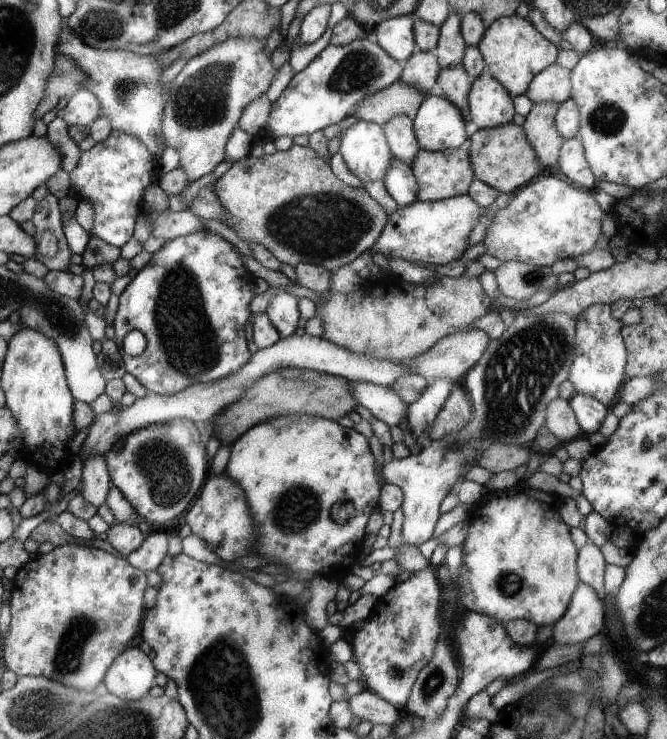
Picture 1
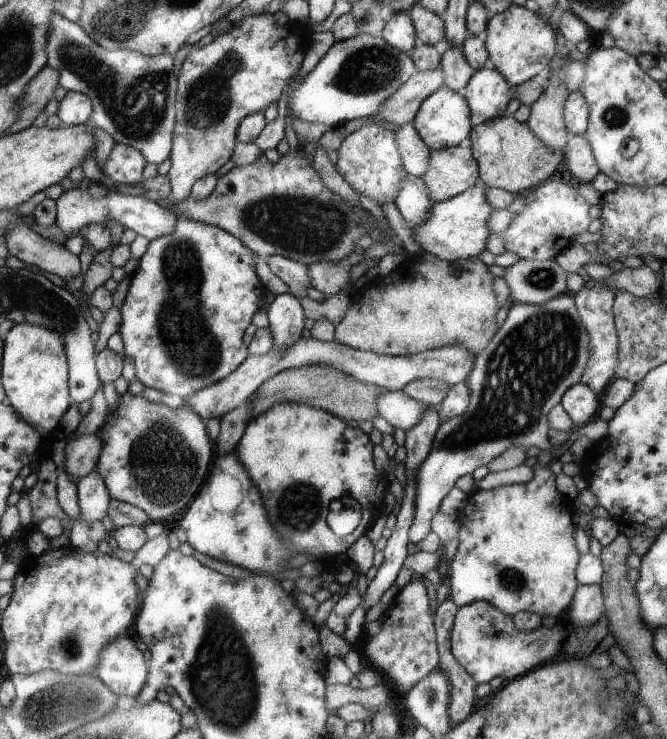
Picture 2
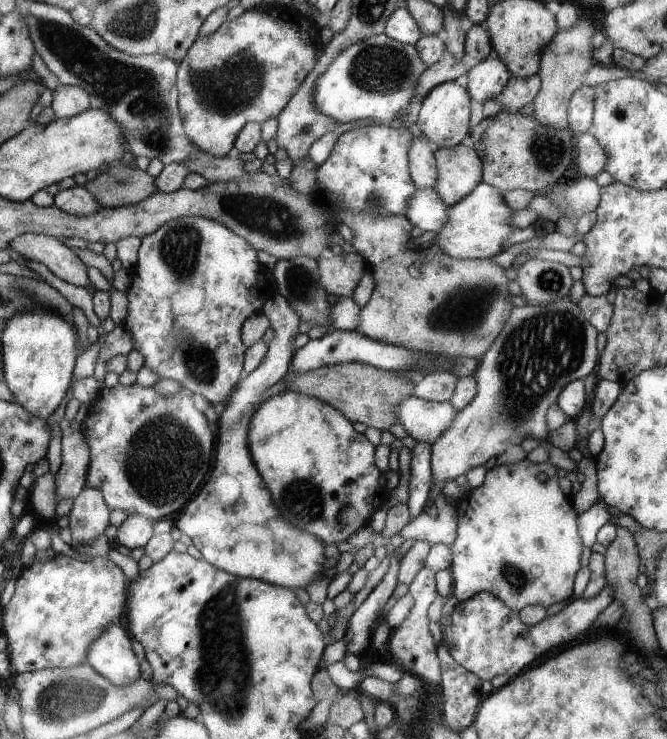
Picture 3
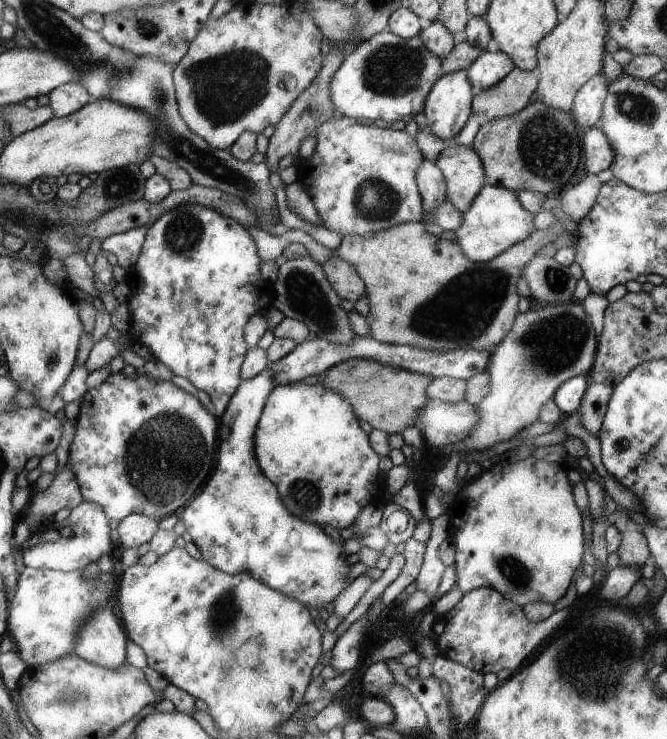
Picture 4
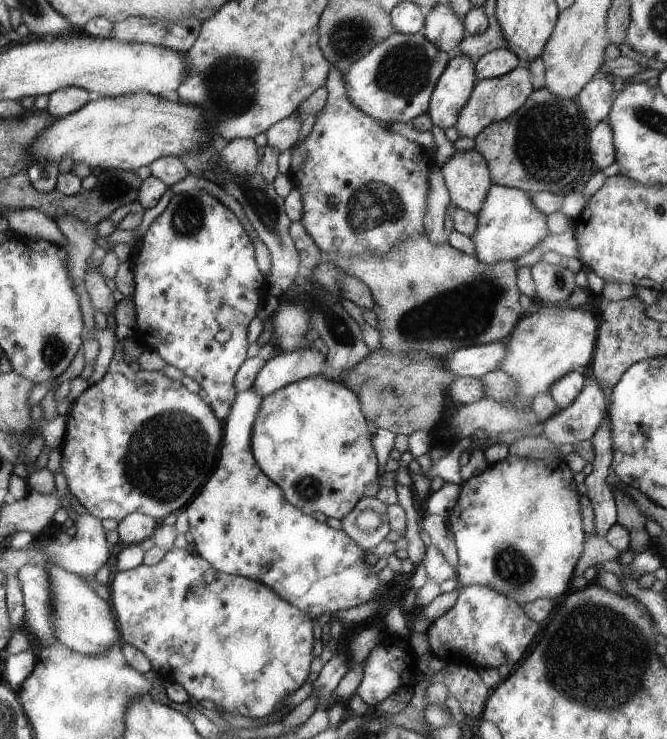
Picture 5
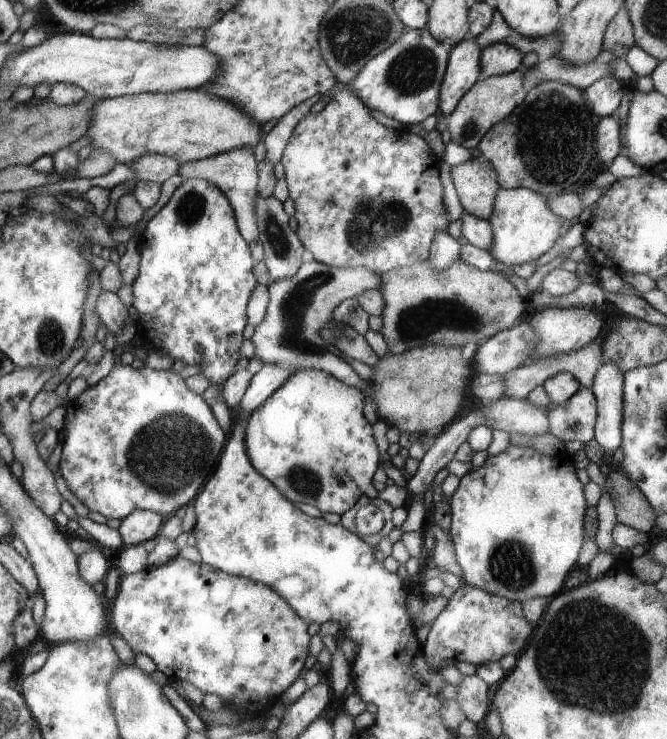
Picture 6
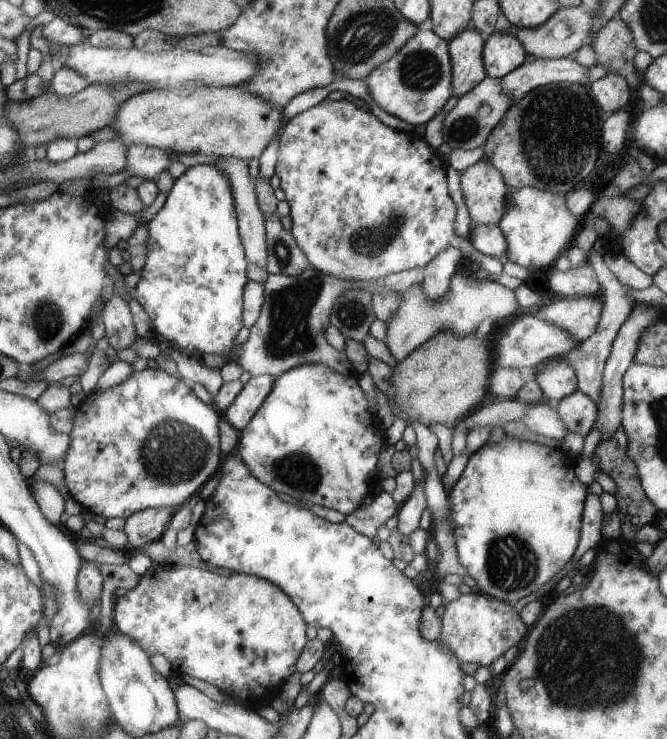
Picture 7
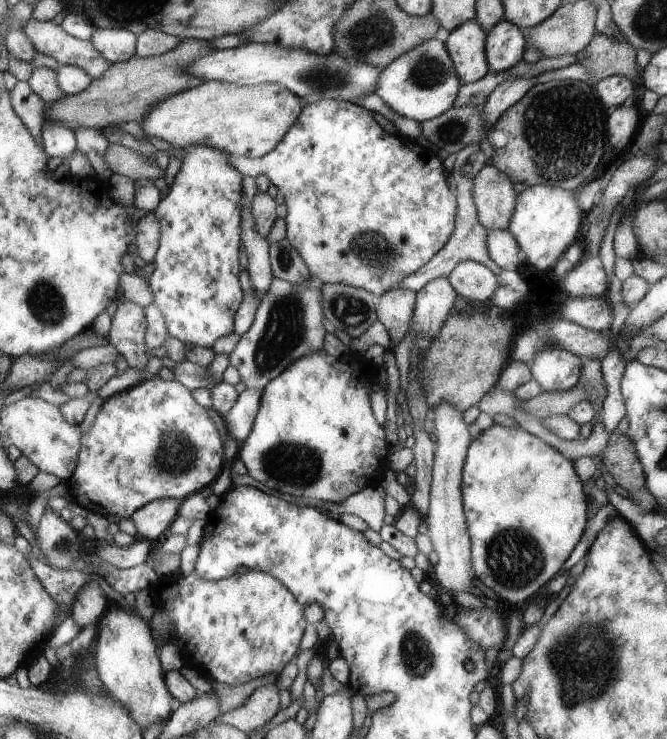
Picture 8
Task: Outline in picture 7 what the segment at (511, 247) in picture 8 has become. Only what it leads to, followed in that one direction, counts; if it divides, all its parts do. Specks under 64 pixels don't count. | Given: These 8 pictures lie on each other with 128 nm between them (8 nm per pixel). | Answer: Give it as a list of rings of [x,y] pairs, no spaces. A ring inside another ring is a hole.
[[[471,224],[469,242],[481,254],[507,260],[507,243],[498,225]]]

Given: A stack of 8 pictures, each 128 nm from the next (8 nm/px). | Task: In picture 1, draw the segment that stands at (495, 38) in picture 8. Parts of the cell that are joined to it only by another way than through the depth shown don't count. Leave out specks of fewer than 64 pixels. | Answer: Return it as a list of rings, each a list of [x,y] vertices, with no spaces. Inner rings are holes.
[[[488,68],[474,79],[468,94],[468,131],[496,128],[510,124],[514,118],[513,96]]]

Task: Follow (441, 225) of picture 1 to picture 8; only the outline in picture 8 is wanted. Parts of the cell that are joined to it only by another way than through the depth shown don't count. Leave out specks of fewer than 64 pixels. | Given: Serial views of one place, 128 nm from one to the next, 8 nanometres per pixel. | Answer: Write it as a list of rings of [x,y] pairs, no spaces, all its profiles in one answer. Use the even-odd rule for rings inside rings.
[[[534,185],[517,196],[517,206],[510,218],[508,231],[518,242],[520,255],[525,266],[546,272],[554,268],[564,250],[573,244],[582,222],[581,207],[572,192],[562,188]]]

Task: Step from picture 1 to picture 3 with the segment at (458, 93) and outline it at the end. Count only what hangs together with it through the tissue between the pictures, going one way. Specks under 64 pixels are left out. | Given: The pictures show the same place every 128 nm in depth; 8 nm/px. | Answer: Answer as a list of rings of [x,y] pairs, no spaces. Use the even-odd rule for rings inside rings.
[[[449,6],[444,9],[444,23],[440,36],[445,43],[448,55],[459,57],[465,56],[465,35],[473,26],[473,23],[464,16],[454,13]]]

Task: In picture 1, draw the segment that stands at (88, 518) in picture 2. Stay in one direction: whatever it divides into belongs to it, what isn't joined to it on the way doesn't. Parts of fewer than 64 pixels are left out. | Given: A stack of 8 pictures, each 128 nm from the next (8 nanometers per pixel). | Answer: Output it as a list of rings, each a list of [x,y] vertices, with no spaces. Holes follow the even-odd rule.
[[[90,454],[86,460],[83,460],[79,487],[80,495],[88,501],[88,504],[96,506],[97,509],[100,508],[106,502],[112,485],[104,455]]]

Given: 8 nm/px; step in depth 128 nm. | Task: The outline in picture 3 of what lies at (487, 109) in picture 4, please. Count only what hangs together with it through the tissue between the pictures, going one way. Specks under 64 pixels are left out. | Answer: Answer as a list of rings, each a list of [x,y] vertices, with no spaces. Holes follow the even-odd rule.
[[[536,75],[527,78],[512,76],[506,90],[498,99],[507,110],[520,111],[526,104],[534,101],[541,91],[541,79]]]

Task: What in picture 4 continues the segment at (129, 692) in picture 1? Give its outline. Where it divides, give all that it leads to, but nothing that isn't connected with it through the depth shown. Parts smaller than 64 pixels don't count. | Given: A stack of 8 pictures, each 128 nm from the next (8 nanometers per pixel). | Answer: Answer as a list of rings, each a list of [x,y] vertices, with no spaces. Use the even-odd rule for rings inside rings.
[[[103,607],[79,631],[74,654],[107,670],[119,670],[126,665],[126,634],[118,618]]]

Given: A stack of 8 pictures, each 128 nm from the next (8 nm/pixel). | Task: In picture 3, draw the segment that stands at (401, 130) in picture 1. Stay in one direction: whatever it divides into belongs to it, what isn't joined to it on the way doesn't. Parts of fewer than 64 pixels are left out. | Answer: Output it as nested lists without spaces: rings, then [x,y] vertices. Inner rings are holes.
[[[414,135],[409,145],[409,167],[412,180],[419,188],[433,188],[437,180],[435,147],[422,135]]]

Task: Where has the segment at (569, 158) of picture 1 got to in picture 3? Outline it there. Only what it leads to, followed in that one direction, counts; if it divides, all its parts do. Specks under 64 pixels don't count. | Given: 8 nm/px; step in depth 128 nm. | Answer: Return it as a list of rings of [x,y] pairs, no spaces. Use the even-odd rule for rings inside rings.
[[[590,131],[576,136],[574,151],[574,163],[584,176],[594,179],[604,171],[607,157]]]

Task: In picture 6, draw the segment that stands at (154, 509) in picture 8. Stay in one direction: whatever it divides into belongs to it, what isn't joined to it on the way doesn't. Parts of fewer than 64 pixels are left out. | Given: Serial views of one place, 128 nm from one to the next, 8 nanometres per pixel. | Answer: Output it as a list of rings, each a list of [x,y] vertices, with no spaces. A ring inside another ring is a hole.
[[[136,510],[120,522],[118,533],[127,545],[140,545],[159,537],[165,520],[164,516],[153,511]]]

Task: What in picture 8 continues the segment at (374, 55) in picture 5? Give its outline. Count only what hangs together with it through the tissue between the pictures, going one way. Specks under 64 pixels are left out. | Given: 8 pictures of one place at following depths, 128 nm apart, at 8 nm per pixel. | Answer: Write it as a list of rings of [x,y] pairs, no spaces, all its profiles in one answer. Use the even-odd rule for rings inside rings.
[[[432,38],[386,66],[378,79],[375,93],[396,114],[422,123],[440,117],[441,114],[452,109],[461,86],[461,79],[458,78],[456,67],[450,58],[445,42]]]

